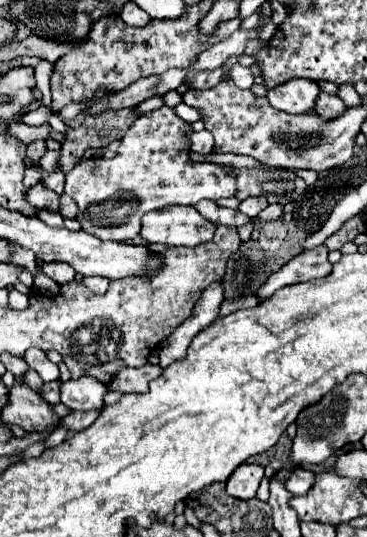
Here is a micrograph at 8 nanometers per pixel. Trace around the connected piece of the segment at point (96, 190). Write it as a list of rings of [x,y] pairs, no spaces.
[[[160,107],[132,123],[114,159],[80,161],[68,171],[64,193],[76,201],[76,219],[82,229],[104,241],[126,241],[140,233],[140,217],[152,209],[232,197],[236,177],[228,175],[222,165],[192,161],[188,157],[190,135],[190,123],[176,117],[170,107]]]

